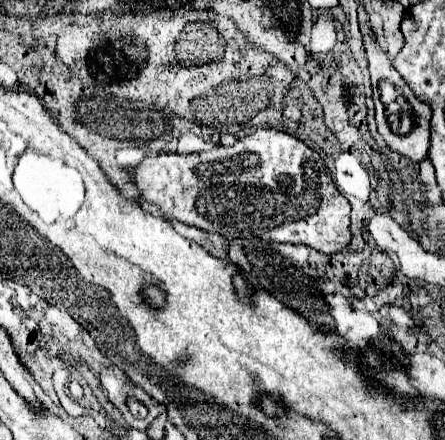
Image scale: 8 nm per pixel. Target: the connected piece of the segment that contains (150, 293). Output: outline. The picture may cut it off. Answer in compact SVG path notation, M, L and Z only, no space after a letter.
M149 285L143 289L143 297L149 305L153 307L161 307L165 305L165 291L159 287L159 285Z

